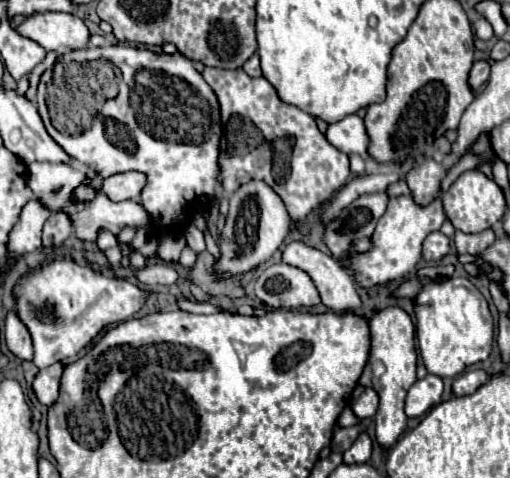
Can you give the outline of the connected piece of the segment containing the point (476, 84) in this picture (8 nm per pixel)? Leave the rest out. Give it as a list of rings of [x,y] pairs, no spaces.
[[[476,60],[472,70],[470,70],[470,88],[474,92],[482,90],[482,86],[488,82],[488,76],[490,76],[490,64],[486,60]]]

